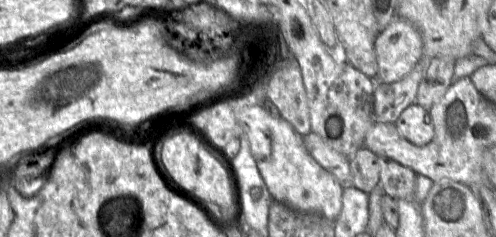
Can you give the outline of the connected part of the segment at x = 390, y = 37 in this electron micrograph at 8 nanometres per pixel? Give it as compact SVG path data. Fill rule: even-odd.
M397 17L375 41L378 83L394 83L408 75L423 57L423 40L418 29Z

